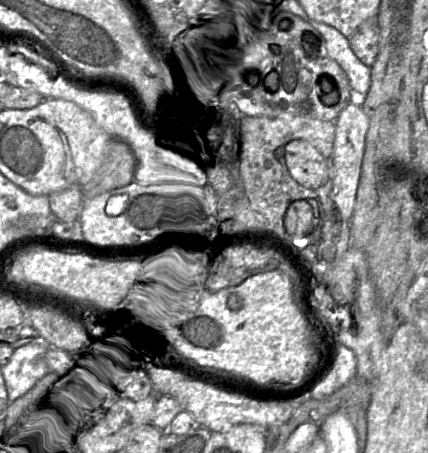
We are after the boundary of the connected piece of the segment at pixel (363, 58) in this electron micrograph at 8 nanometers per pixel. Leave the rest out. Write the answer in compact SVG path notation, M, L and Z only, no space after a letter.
M377 17L365 21L348 39L354 55L367 67L372 67L379 52L380 30Z

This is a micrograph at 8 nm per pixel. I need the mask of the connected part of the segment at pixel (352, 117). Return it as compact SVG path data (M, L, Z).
M354 99L339 114L335 121L335 139L333 148L334 176L332 181L331 198L344 221L350 221L359 183L365 138L369 128L369 119L362 107Z

